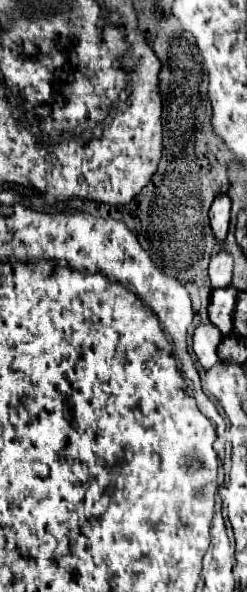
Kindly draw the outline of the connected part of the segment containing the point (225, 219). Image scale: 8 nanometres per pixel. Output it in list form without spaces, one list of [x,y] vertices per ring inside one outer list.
[[[220,194],[210,208],[210,226],[218,240],[226,238],[228,222],[230,222],[230,198],[226,194]]]

